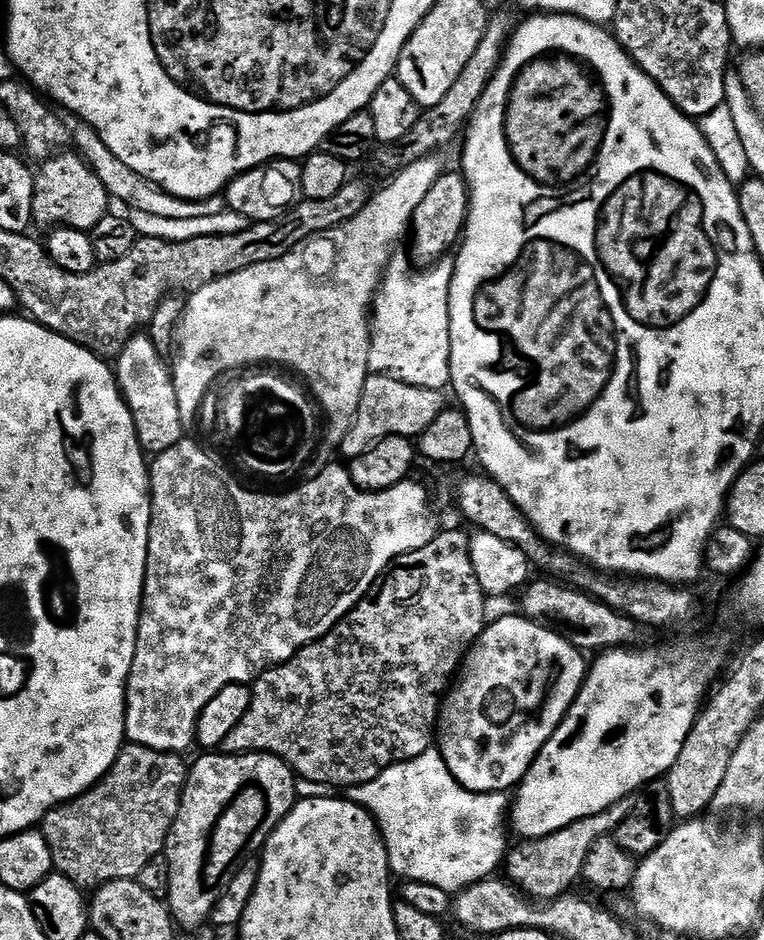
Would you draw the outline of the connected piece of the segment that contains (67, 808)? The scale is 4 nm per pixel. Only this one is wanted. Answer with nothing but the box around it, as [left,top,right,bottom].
[42,746,189,890]

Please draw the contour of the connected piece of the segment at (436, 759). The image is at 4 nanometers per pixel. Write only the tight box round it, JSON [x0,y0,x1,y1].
[350,746,506,890]

